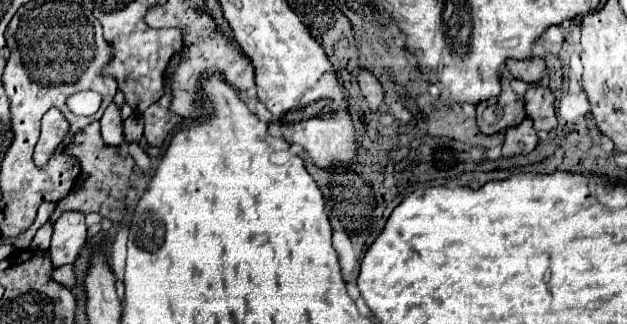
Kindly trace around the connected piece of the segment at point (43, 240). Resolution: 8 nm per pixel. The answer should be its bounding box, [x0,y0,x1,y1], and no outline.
[30,222,53,251]

